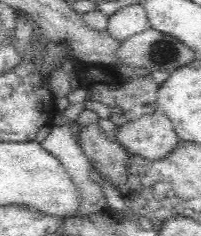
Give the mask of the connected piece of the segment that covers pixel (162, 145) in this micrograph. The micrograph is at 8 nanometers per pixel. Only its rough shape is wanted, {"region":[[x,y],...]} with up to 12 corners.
{"region":[[158,109],[117,127],[130,155],[165,158],[179,141]]}

